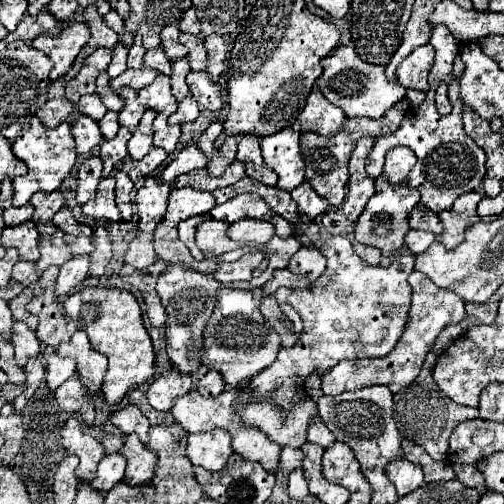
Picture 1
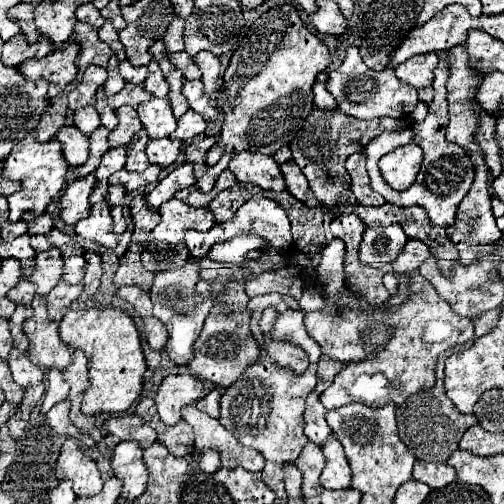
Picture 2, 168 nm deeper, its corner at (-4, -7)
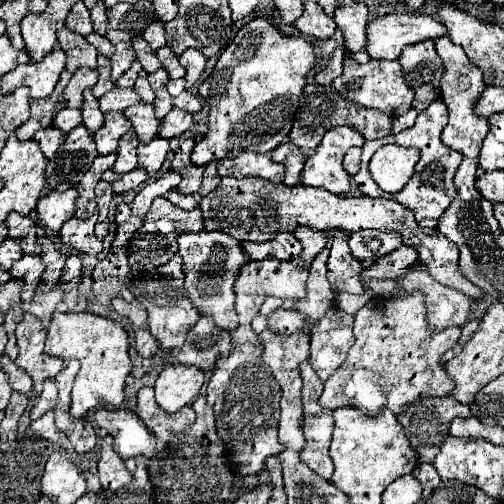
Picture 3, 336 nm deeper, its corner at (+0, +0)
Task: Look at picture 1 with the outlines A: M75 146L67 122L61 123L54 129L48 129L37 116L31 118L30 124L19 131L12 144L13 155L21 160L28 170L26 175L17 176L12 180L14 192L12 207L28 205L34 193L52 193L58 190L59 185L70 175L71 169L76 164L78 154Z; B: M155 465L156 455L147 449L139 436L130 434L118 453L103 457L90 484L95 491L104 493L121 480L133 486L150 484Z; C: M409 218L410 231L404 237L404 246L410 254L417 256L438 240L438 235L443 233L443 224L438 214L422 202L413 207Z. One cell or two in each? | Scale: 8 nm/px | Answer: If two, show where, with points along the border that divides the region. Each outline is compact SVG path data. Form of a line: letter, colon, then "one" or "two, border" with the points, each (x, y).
A: one
B: two, border (118, 453), (125, 461), (122, 479)
C: two, border (410, 229), (426, 230), (437, 236)

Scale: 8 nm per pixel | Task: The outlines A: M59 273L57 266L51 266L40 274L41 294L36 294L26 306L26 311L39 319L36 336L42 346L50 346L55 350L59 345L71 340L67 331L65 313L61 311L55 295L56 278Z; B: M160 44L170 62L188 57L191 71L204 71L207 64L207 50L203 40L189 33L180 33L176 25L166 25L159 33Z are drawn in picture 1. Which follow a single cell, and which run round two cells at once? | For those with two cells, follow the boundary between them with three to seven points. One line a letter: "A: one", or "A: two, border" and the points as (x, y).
A: one
B: two, border (180, 33), (178, 41), (187, 49), (186, 56)

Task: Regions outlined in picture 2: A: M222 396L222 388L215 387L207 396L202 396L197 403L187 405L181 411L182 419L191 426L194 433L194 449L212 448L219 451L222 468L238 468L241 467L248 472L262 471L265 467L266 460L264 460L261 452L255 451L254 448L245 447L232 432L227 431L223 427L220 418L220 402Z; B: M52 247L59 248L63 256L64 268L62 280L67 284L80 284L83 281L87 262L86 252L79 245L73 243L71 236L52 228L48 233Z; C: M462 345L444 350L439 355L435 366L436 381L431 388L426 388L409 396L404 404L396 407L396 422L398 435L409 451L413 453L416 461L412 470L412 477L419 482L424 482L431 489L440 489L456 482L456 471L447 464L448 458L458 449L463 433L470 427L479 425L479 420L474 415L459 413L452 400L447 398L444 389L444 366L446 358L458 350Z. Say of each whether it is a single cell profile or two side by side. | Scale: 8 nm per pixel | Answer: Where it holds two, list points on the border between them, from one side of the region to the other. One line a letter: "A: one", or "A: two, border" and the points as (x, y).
A: two, border (195, 403), (199, 409), (218, 418)
B: one
C: two, border (416, 460), (421, 459), (445, 463)

